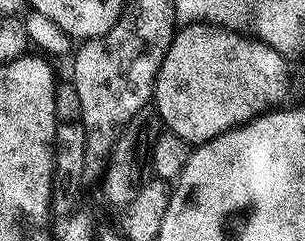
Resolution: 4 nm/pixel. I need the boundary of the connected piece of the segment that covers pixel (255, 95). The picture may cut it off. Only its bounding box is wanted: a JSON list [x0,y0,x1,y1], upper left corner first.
[153,23,289,147]

